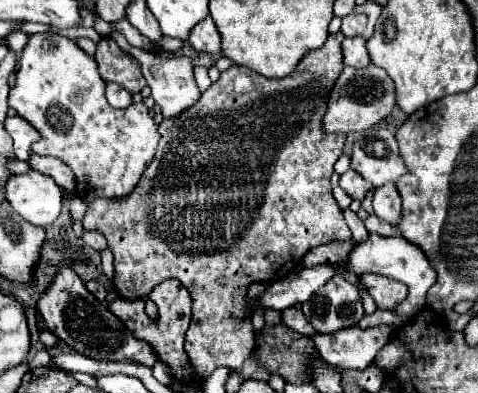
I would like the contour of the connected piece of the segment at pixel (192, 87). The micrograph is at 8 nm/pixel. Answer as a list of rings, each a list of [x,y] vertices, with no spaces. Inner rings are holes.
[[[114,32],[110,35],[117,45],[122,49],[134,55],[140,65],[142,65],[142,73],[144,79],[148,81],[148,87],[152,89],[152,99],[156,101],[156,105],[160,107],[160,113],[164,119],[168,117],[176,117],[182,111],[186,111],[188,107],[192,107],[192,103],[196,103],[200,99],[200,89],[194,81],[194,73],[192,73],[192,61],[188,57],[176,57],[176,55],[154,55],[154,53],[146,53],[140,48],[132,47],[128,44],[123,35]]]

